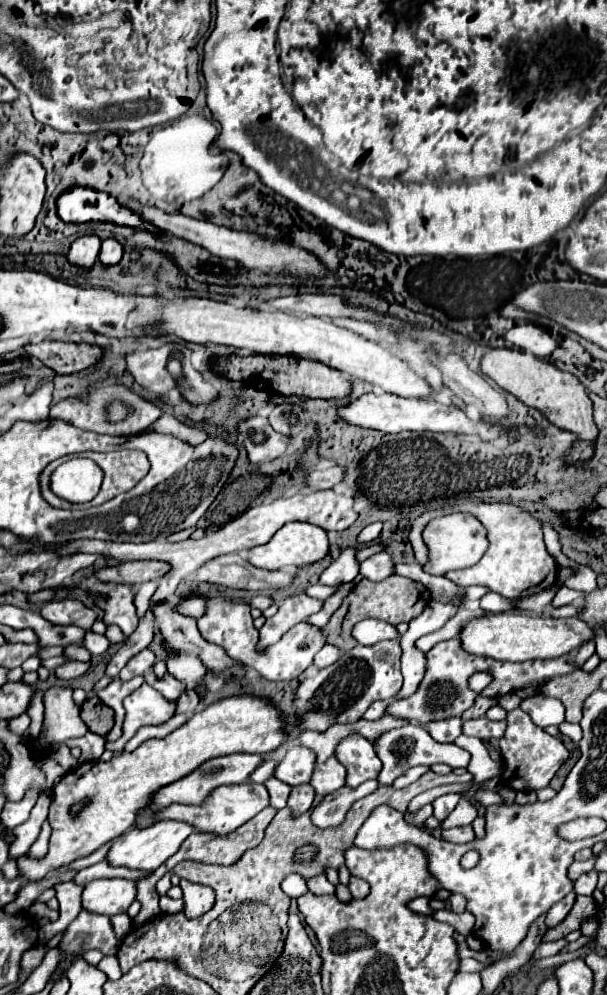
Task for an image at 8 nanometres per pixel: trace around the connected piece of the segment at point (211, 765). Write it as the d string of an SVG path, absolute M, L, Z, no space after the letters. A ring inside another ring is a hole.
M228 754L228 756L220 756L220 758L212 758L208 762L204 762L198 770L194 770L192 774L188 774L186 778L174 782L174 784L168 784L164 788L160 788L154 798L152 798L152 804L150 804L150 812L152 810L158 810L158 808L164 808L168 804L200 804L204 802L204 798L212 792L212 788L218 788L222 784L242 784L242 782L248 782L252 772L262 764L262 758L258 754Z

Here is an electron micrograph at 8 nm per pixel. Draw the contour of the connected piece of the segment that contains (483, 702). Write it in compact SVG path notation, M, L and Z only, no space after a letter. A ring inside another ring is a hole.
M480 696L480 698L474 702L474 706L468 708L468 710L462 714L462 720L482 718L482 716L488 712L488 708L492 708L492 706L496 706L496 704L498 704L496 698L482 698L482 696Z

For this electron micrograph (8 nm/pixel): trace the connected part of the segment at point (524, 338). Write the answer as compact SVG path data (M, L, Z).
M518 324L512 330L508 330L504 338L512 346L524 352L532 352L538 358L550 358L550 354L558 348L558 342L554 340L554 336L536 324Z

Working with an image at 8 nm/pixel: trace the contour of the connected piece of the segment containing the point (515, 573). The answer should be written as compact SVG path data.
M464 502L452 506L452 510L472 512L486 526L490 540L484 558L476 566L452 570L446 574L446 578L452 580L456 586L476 584L498 592L508 600L520 600L524 596L538 594L540 590L546 590L556 582L558 566L544 546L540 520L534 518L528 510L512 502Z

